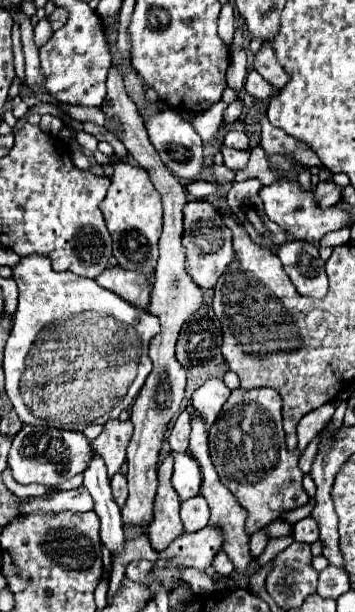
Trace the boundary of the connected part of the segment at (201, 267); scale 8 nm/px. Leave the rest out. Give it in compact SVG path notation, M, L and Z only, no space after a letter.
M203 200L187 202L183 208L183 216L185 216L183 248L187 258L187 272L201 290L213 288L217 284L217 278L225 272L229 262L235 258L235 252L231 246L231 230L223 226L221 214L209 202L203 202Z

